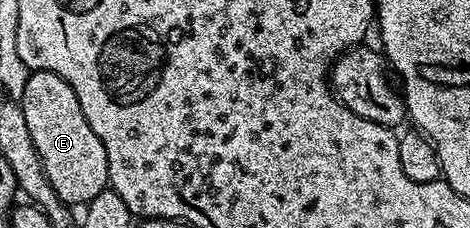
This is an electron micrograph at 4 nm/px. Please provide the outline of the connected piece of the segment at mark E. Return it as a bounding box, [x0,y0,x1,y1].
[20,71,109,206]

